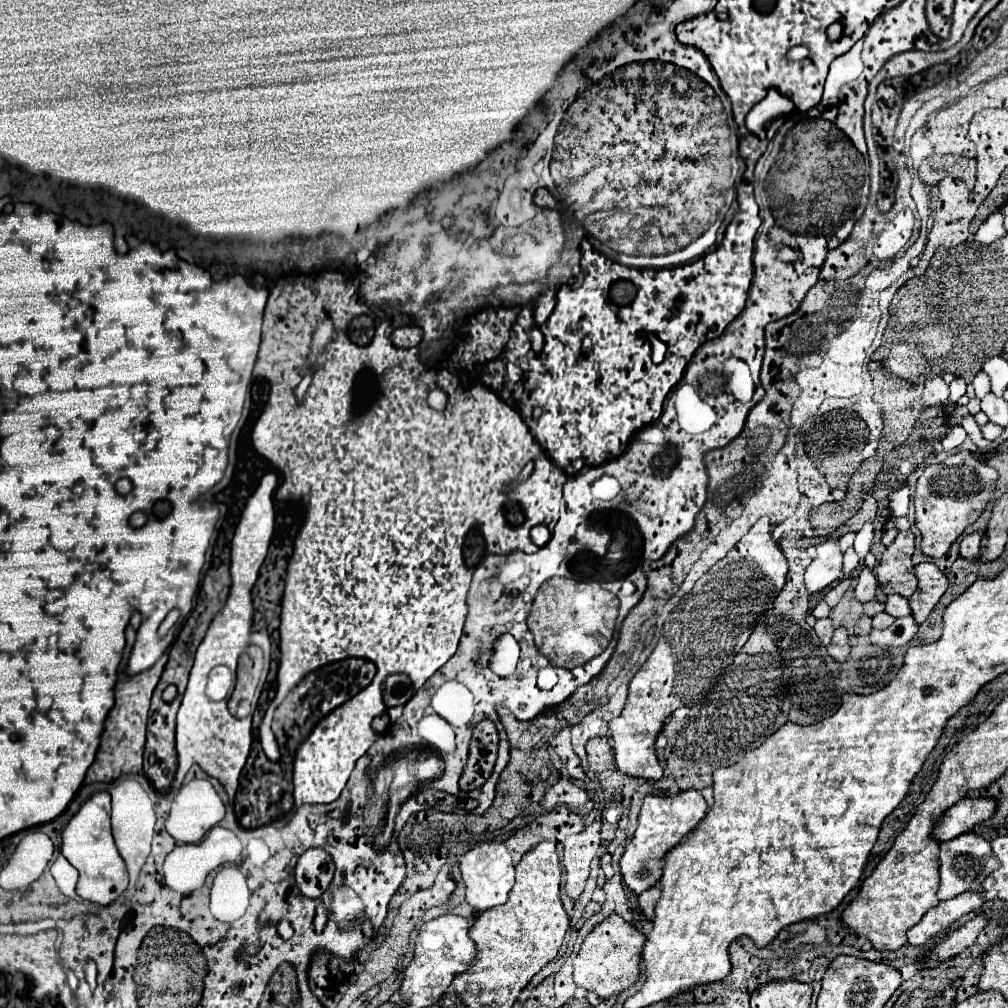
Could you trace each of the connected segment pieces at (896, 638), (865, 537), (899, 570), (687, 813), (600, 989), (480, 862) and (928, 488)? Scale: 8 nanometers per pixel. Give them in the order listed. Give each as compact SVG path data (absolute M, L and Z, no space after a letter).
M908 615L908 617L896 619L892 623L892 627L888 627L884 631L872 629L870 641L880 647L900 647L900 645L906 645L914 637L916 631L918 631L918 625L914 623L912 615Z
M864 523L860 531L862 531L862 533L856 533L858 537L856 537L856 541L854 541L854 549L856 549L856 553L860 555L860 559L864 559L866 553L870 551L870 543L872 543L872 539L874 539L872 523Z
M898 535L894 543L884 551L880 563L874 567L876 579L880 589L886 595L898 593L910 597L916 587L918 579L914 573L914 535Z
M682 791L674 797L662 797L662 795L646 795L640 817L638 817L638 827L634 833L634 839L626 845L626 851L620 859L620 873L624 883L634 891L642 893L660 879L660 863L666 855L666 851L684 839L706 815L706 801L700 795L700 791Z
M610 915L602 923L594 925L594 929L584 939L582 949L574 961L574 983L594 991L602 999L618 995L638 979L638 961L644 941L646 937L632 923L626 923L620 915Z
M490 841L484 845L472 847L460 859L460 871L466 883L466 903L476 911L482 913L496 905L502 905L508 899L508 891L514 885L514 863L508 849L502 843Z
M968 451L954 453L942 463L926 467L918 479L914 497L916 527L922 533L922 553L934 559L946 555L950 545L964 533L964 529L980 517L986 503L992 499L996 481L998 471L974 459Z

